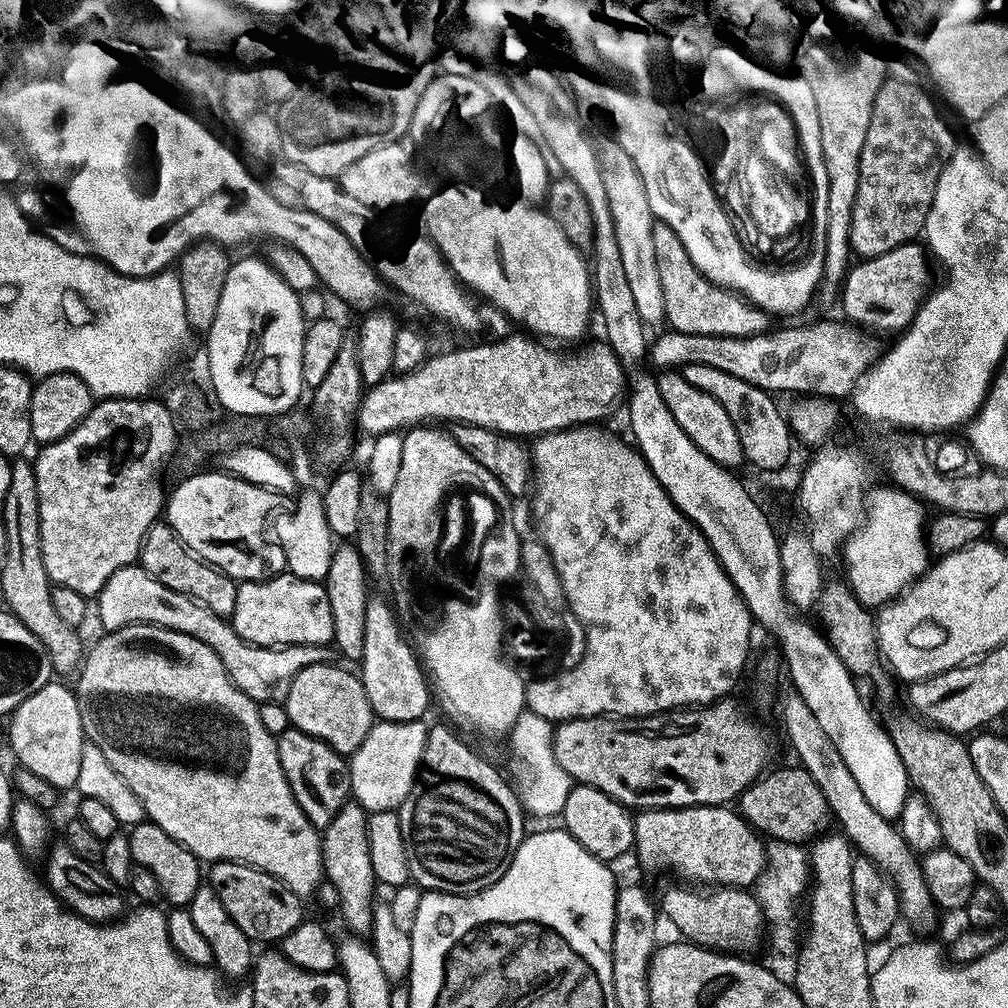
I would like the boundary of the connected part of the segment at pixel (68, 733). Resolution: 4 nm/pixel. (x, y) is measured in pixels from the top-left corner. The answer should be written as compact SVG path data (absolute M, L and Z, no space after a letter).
M50 682L22 707L11 713L8 744L17 765L59 790L72 788L82 770L82 750L86 739L80 725L79 706L71 687Z

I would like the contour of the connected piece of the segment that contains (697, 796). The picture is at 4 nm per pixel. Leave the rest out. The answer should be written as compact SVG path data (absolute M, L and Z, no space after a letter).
M729 698L698 711L664 712L662 715L634 720L621 720L617 717L596 717L594 719L578 719L574 722L562 723L557 725L553 731L552 753L558 764L572 776L573 781L595 788L595 790L600 791L604 795L611 797L612 800L616 800L632 810L639 810L641 808L673 808L674 806L688 805L721 807L727 805L726 802L742 793L749 786L750 782L763 770L770 754L770 742L764 731L766 730L761 725L752 723L750 719L746 718L736 701Z

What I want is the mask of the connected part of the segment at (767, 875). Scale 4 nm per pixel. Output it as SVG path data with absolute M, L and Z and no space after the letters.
M769 839L766 843L766 868L754 882L755 903L763 913L769 926L768 946L763 963L765 973L776 983L793 985L797 974L798 951L800 947L800 930L796 920L796 902L802 892L807 891L810 882L810 865L807 849L798 843L782 842Z

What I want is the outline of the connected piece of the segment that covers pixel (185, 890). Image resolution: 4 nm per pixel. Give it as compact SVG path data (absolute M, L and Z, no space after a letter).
M151 819L127 825L123 829L122 838L128 851L129 861L146 867L155 879L160 907L172 914L184 914L191 910L202 888L200 882L202 864L196 853L182 846L178 838L166 834L166 830L152 823Z

